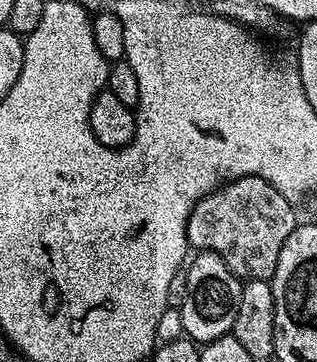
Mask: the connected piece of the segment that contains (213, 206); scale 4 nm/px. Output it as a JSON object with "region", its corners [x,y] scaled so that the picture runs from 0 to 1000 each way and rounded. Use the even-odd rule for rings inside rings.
{"region":[[[767,483],[621,550],[593,602],[596,685],[669,693],[713,721],[744,768],[858,773],[877,743],[877,699],[902,655],[940,622],[924,552],[890,544],[852,500],[811,483]]]}

